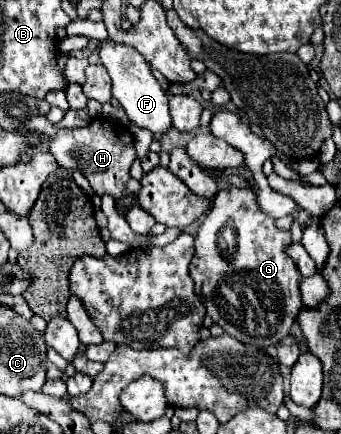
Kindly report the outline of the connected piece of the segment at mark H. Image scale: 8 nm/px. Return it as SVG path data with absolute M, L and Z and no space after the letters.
M96 118L84 128L58 130L58 134L50 138L48 144L58 166L66 170L80 170L96 194L110 194L116 202L122 202L126 206L136 200L136 194L132 196L126 192L126 182L130 180L128 172L132 162L136 160L136 150L134 140L124 126L116 126L104 118Z

